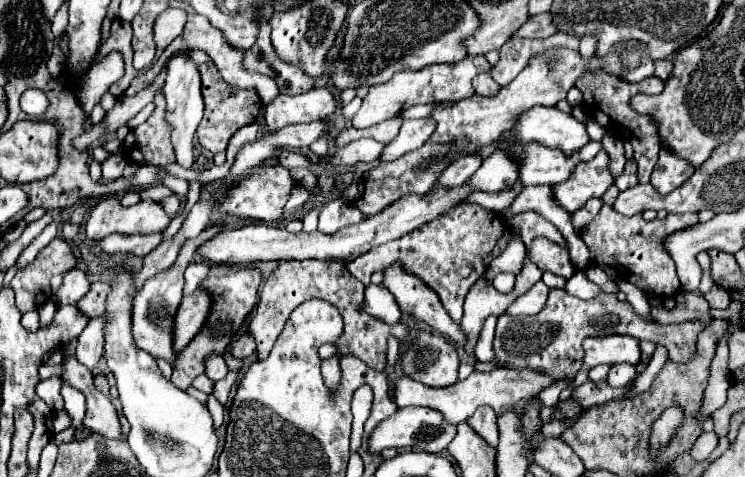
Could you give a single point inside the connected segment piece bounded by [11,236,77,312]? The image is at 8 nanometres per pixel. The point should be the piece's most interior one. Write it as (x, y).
(31, 284)

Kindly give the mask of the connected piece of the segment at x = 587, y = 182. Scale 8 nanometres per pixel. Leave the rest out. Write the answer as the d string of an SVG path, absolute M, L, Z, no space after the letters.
M601 150L593 162L577 166L577 172L569 178L569 182L553 186L553 194L567 212L575 212L585 206L589 198L601 198L613 184L615 178L609 172L609 154Z

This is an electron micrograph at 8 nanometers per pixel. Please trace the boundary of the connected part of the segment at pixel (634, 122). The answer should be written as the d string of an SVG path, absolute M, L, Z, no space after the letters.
M585 74L585 78L581 78L581 82L577 82L577 88L583 92L583 110L595 118L607 132L615 132L621 134L623 138L627 138L633 144L633 158L637 162L637 178L639 184L649 184L651 182L651 172L657 164L657 154L661 148L661 140L657 134L657 122L651 116L639 114L631 108L631 98L635 94L659 94L663 90L665 82L657 76L649 76L637 84L633 82L625 82L619 80L611 74Z

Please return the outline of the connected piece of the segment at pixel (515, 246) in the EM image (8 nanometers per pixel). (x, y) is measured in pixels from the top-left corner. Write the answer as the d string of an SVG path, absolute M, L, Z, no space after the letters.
M513 230L515 232L515 238L513 242L507 246L505 254L501 254L501 258L495 258L489 266L489 270L485 272L485 280L491 282L497 274L501 272L513 272L513 274L519 274L523 270L523 262L525 262L525 244L521 242L521 236L519 236L519 230Z

